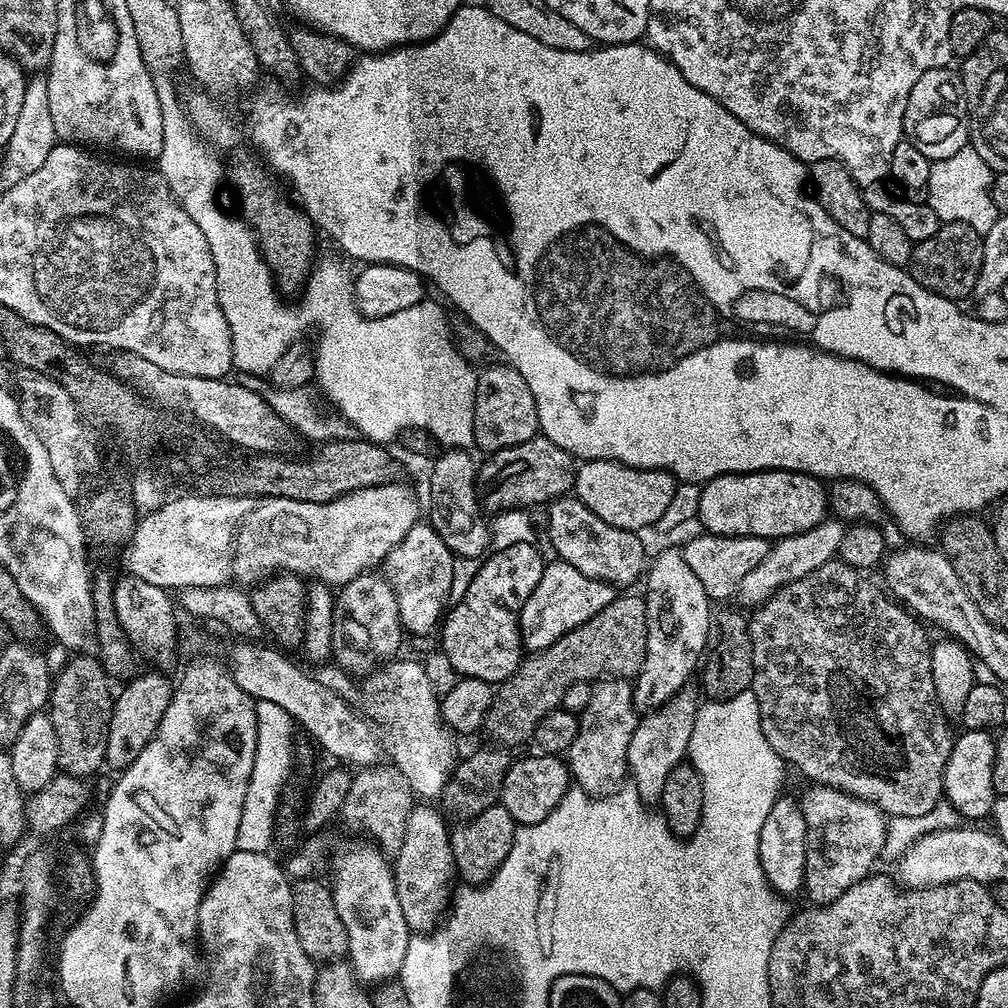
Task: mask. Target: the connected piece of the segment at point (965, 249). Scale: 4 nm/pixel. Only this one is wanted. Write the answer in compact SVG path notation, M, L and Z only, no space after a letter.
M962 222L941 223L937 234L917 241L912 249L908 271L924 289L957 302L973 295L985 257L984 236Z

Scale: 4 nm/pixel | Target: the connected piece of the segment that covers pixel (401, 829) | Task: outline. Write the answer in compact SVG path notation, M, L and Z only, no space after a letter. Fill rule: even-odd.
M364 766L355 773L350 782L350 790L346 790L344 805L339 815L344 816L348 824L361 828L365 837L371 838L376 847L385 854L395 854L402 846L403 835L406 829L406 818L410 814L414 797L399 768L387 766Z

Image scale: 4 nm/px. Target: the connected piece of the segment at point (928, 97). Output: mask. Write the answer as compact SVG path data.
M955 67L926 70L914 90L910 90L904 115L904 136L930 161L950 158L969 143L968 96L963 90L963 79Z

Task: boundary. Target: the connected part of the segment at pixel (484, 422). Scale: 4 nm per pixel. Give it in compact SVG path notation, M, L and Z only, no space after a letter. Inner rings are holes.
M499 362L477 375L474 398L474 438L473 445L491 454L510 446L521 445L529 441L539 431L537 422L537 404L533 394L518 374L516 368Z

